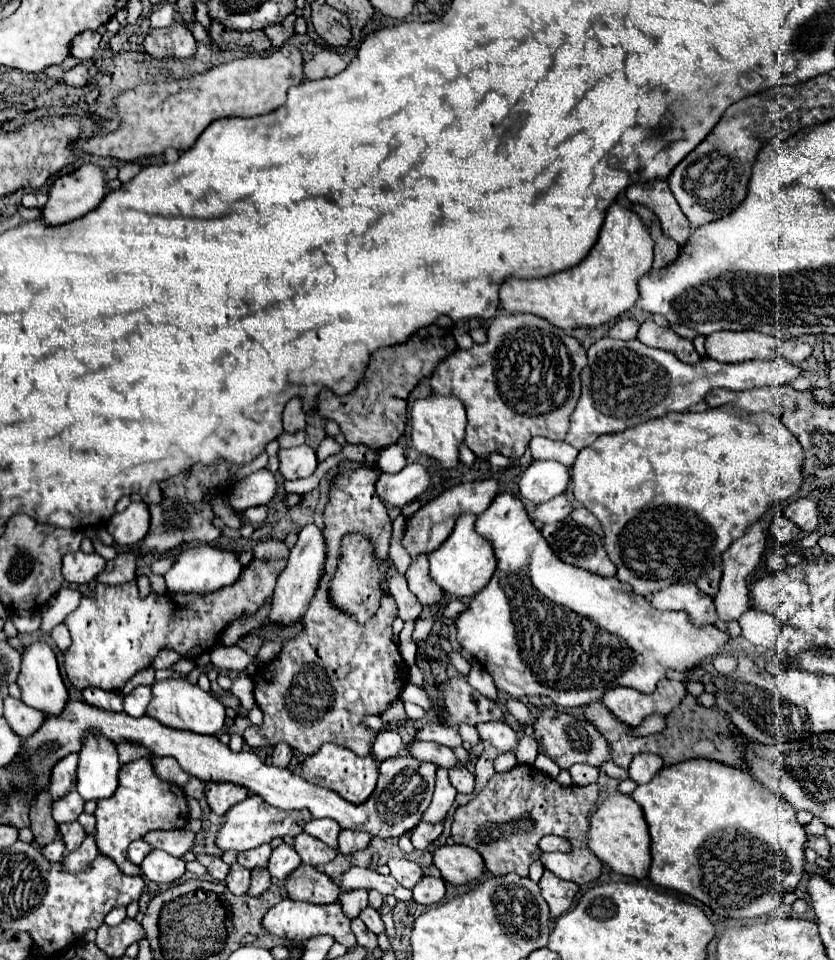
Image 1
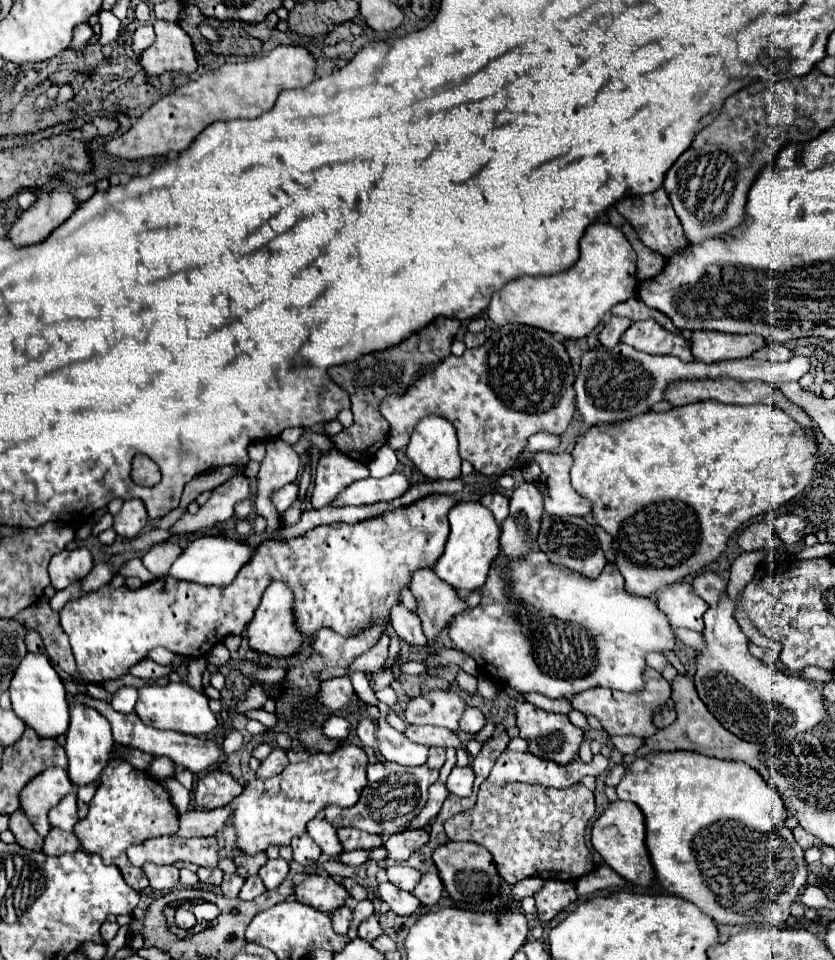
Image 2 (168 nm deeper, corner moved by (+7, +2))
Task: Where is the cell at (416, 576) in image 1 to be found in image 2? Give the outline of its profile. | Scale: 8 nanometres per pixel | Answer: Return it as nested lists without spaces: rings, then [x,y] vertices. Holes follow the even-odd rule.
[[[422,568],[412,574],[410,592],[418,602],[418,616],[422,620],[428,646],[436,642],[440,632],[452,622],[456,614],[468,608],[456,590],[442,582],[432,568]]]

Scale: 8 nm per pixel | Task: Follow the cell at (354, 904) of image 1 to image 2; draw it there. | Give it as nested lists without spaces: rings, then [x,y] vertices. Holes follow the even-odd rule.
[[[342,906],[334,912],[332,916],[332,928],[336,934],[346,934],[348,928],[350,928],[350,922],[352,922],[352,912],[348,906]]]

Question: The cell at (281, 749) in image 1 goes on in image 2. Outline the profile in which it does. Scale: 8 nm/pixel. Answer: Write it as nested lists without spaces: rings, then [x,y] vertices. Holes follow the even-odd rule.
[[[274,748],[274,750],[270,752],[270,756],[262,760],[262,764],[260,764],[256,776],[258,776],[258,778],[272,778],[272,776],[280,774],[286,766],[288,766],[286,750],[282,750],[282,748]]]

